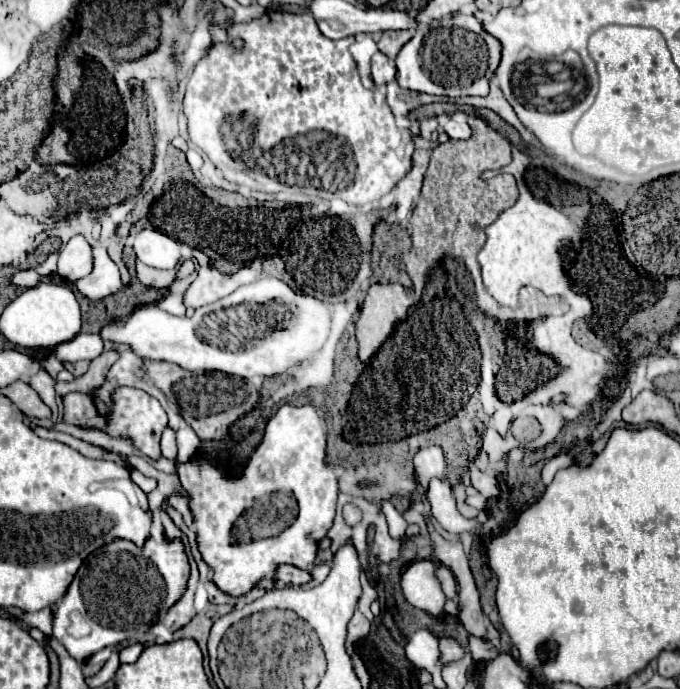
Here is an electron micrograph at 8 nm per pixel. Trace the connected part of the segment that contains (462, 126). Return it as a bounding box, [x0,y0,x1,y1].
[444,121,470,139]

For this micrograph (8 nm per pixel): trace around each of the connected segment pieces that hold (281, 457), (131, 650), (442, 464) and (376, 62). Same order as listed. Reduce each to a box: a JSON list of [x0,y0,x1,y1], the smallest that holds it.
[[176,405,338,593],[120,645,144,663],[414,445,446,493],[372,53,396,85]]

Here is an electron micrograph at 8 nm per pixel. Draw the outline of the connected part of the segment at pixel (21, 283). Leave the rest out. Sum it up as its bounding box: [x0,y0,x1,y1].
[10,269,40,287]

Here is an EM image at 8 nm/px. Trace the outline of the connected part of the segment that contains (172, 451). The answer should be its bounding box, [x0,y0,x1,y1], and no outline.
[162,427,178,461]

